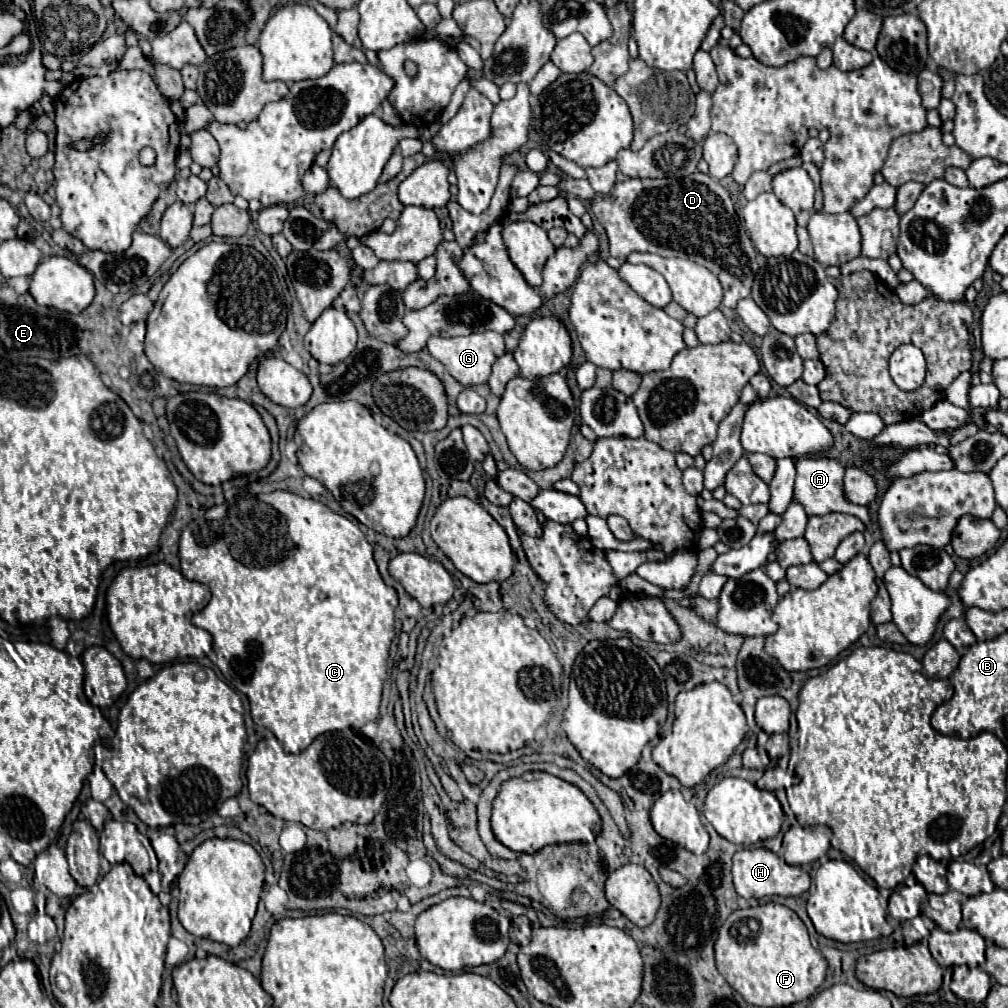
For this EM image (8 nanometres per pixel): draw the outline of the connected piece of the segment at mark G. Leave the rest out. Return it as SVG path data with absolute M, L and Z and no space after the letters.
M481 332L481 334L469 334L469 336L455 336L455 338L443 338L443 336L431 336L427 342L429 354L439 360L445 370L463 386L477 386L485 384L491 376L491 366L499 356L505 354L505 342L503 336L497 332Z

